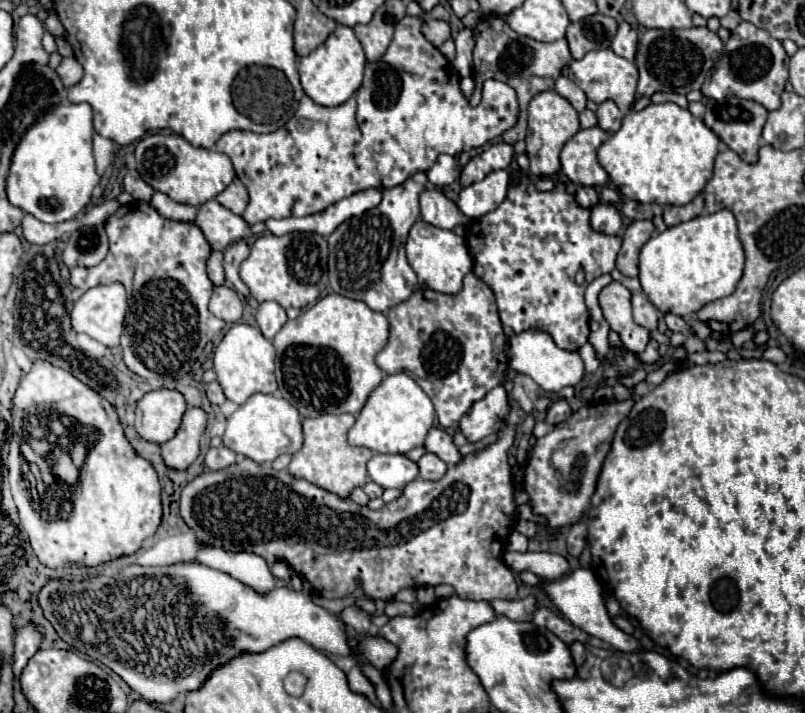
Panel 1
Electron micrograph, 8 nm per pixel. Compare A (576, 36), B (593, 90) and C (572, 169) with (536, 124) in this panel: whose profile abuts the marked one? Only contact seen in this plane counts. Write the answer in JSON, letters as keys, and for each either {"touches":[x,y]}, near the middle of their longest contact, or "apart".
{"A":"apart","B":"apart","C":{"touches":[562,149]}}

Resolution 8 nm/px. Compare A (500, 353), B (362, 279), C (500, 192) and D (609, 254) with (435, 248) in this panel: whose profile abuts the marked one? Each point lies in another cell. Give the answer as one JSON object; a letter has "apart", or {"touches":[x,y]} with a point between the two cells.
{"A":{"touches":[443,292]},"B":{"touches":[406,255]},"C":"apart","D":{"touches":[470,253]}}

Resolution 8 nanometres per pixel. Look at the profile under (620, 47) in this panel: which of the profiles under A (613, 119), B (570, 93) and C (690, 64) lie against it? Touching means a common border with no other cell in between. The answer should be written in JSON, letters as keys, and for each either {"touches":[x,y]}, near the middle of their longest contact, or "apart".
{"A":"apart","B":"apart","C":{"touches":[636,49]}}

